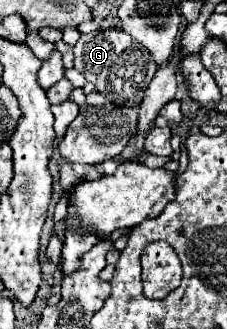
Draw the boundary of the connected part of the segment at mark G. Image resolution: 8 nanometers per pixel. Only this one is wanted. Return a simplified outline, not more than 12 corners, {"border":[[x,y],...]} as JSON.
{"border":[[118,28],[82,34],[74,68],[138,108],[156,64]]}

